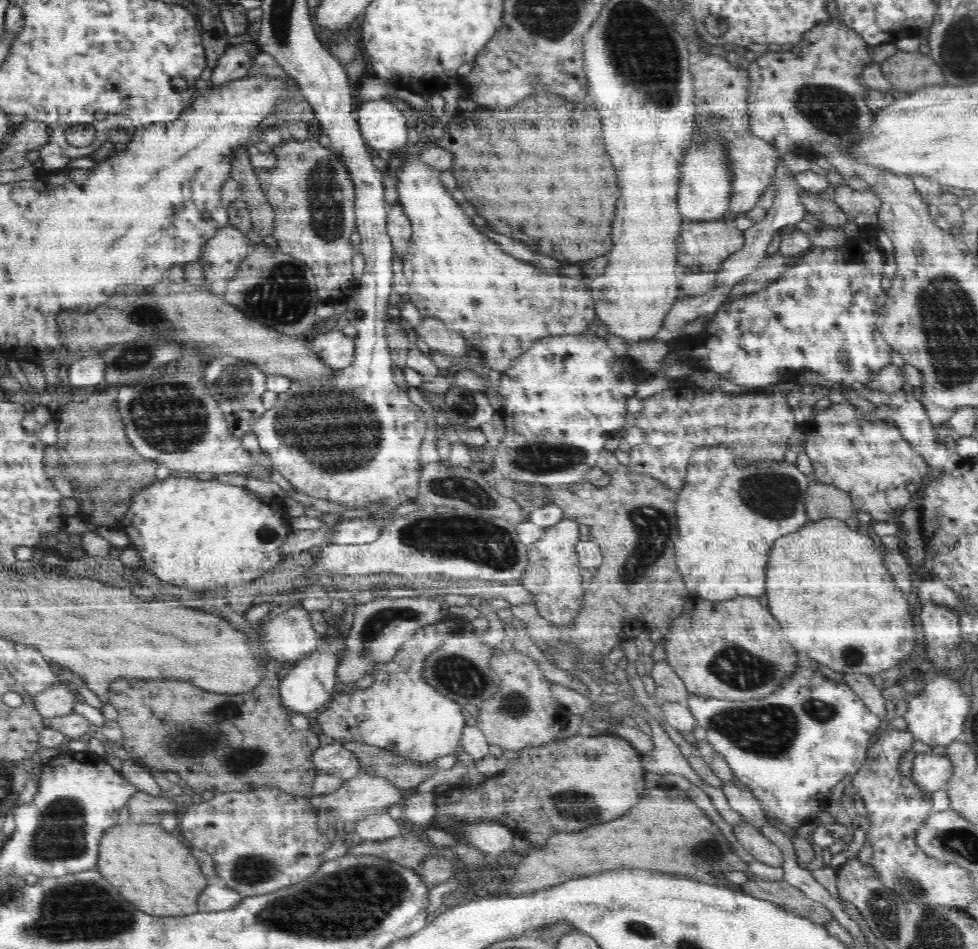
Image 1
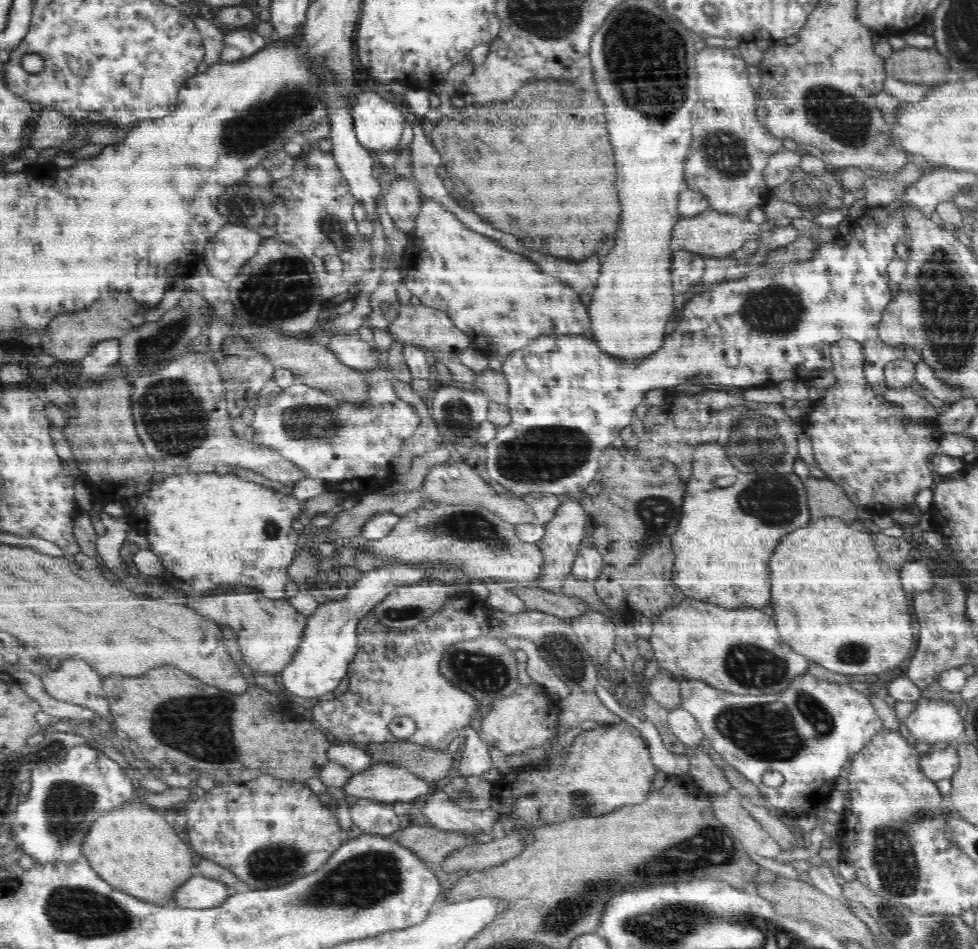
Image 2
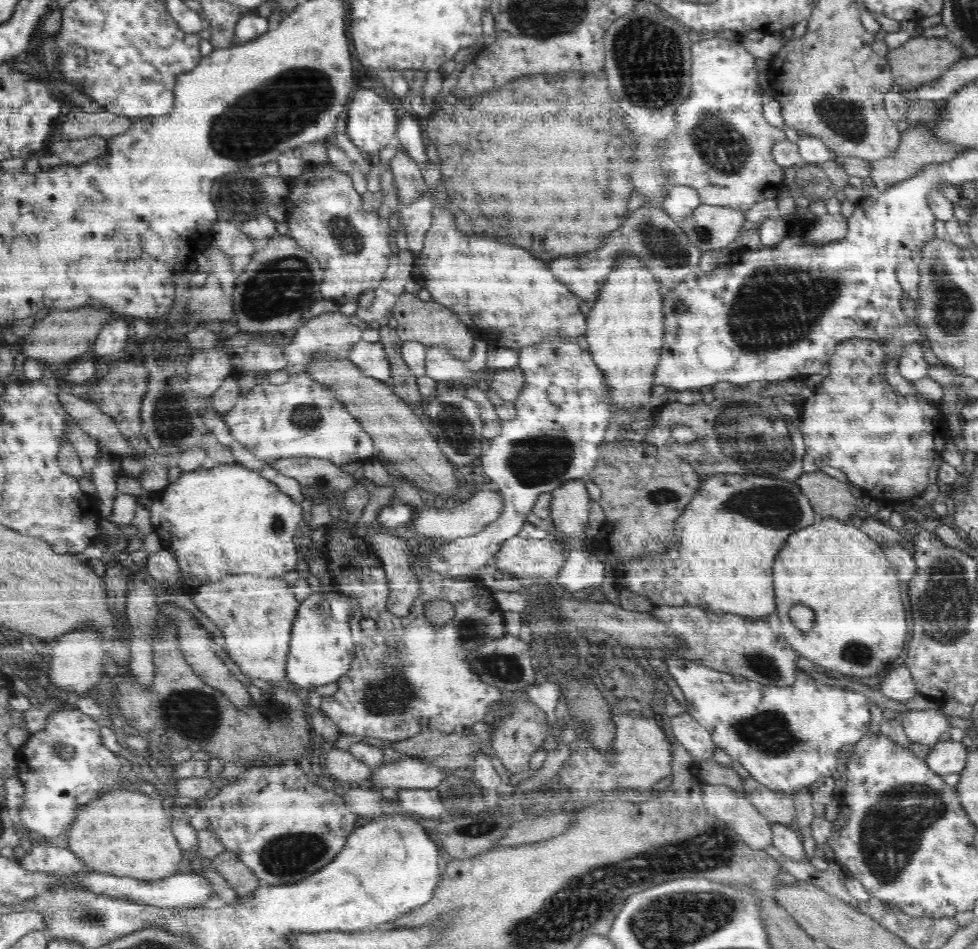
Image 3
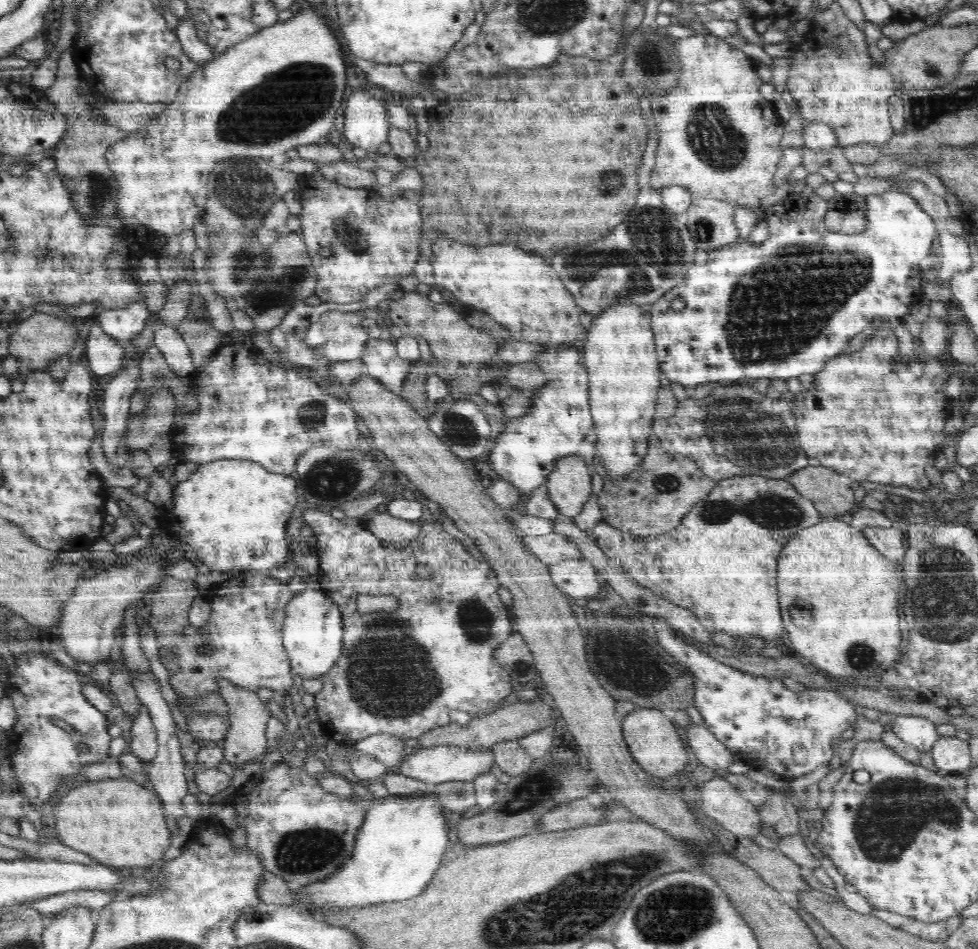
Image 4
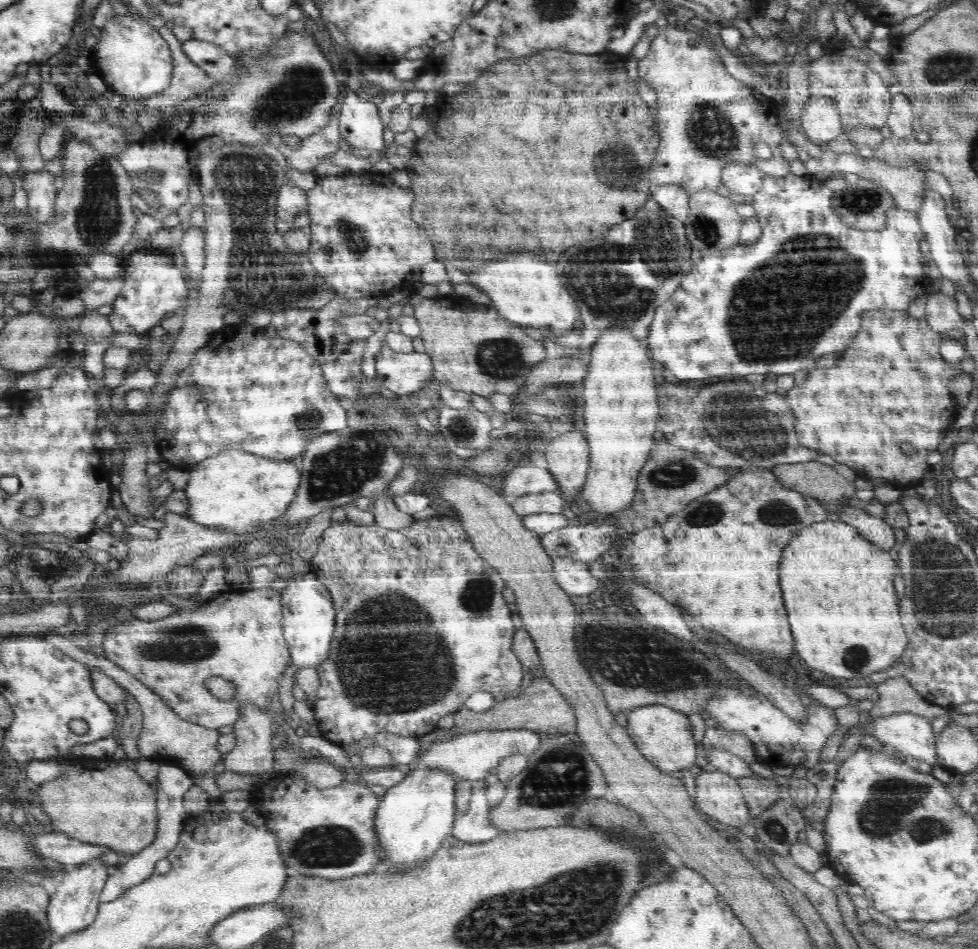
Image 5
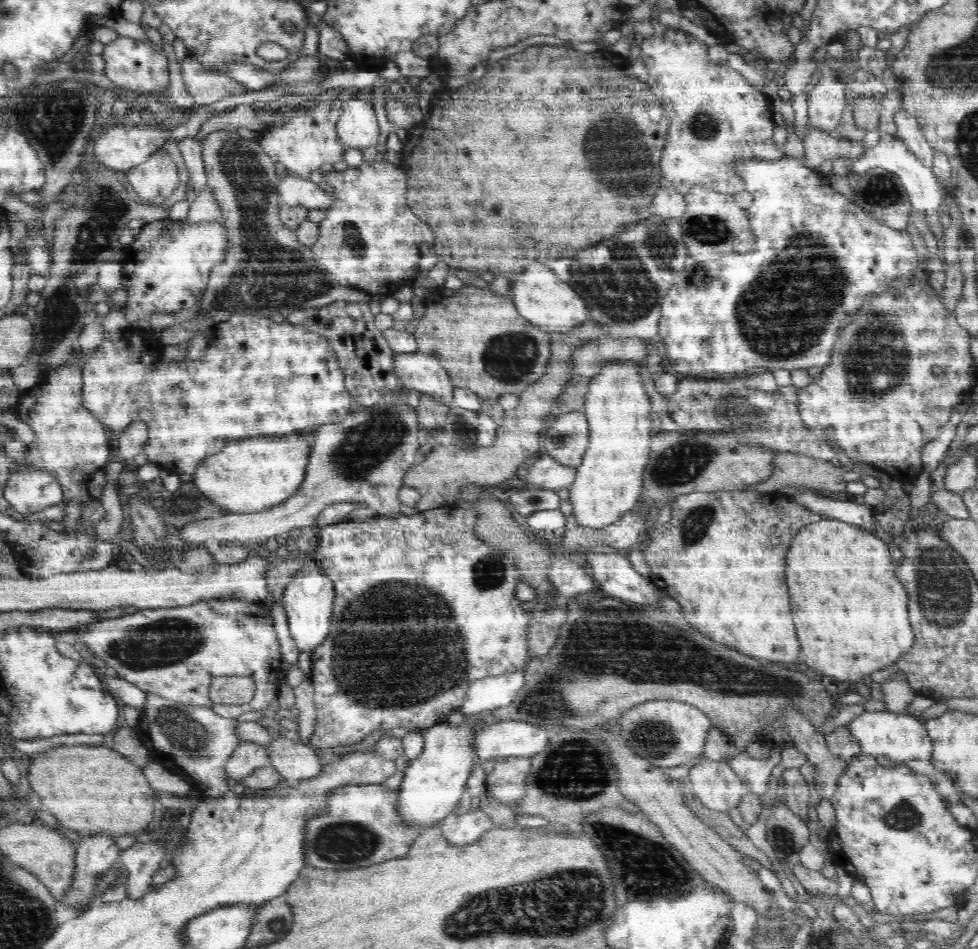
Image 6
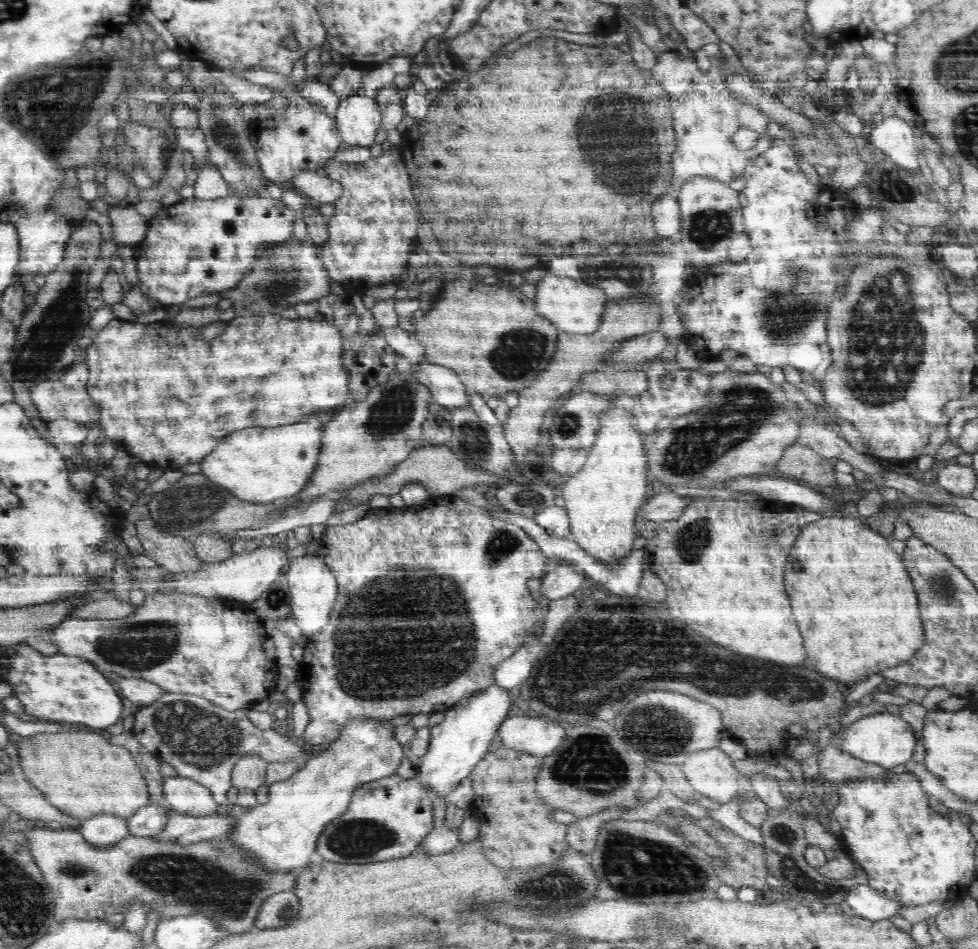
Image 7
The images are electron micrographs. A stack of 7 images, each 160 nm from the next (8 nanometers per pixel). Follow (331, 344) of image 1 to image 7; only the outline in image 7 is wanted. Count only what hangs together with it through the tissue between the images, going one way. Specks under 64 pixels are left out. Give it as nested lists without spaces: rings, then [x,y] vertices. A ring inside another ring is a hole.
[[[425,360],[420,362],[420,366],[414,370],[414,373],[415,379],[422,386],[430,388],[434,403],[450,406],[450,408],[464,406],[462,410],[468,408],[466,388],[460,384],[461,380],[458,380],[458,376],[452,369],[432,365]]]

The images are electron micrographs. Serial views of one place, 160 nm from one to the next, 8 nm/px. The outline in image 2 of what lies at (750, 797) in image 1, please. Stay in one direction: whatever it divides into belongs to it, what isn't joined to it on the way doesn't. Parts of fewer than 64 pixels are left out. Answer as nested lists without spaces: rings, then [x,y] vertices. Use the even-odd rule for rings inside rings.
[[[741,796],[741,807],[745,808],[750,816],[754,817],[760,825],[764,827],[767,834],[783,849],[783,851],[792,851],[801,845],[798,836],[799,832],[792,833],[778,816],[768,811],[766,807],[756,805],[757,800],[748,800]]]

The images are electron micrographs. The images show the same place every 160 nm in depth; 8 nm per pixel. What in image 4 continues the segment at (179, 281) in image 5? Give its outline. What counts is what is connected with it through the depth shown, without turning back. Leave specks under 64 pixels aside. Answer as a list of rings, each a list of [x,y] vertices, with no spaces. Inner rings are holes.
[[[140,282],[139,292],[141,300],[130,303],[124,308],[101,308],[96,321],[108,336],[126,342],[136,338],[147,326],[149,312],[147,312],[144,287]]]

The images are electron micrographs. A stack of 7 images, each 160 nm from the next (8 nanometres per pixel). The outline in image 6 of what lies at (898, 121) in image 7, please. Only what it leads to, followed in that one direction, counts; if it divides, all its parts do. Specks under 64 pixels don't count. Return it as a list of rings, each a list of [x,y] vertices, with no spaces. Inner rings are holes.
[[[896,134],[880,135],[879,143],[876,147],[865,148],[862,156],[850,164],[851,175],[854,179],[864,176],[872,168],[883,168],[888,172],[894,173],[903,188],[908,193],[909,201],[915,213],[919,212],[926,219],[926,224],[930,232],[938,241],[944,241],[944,228],[941,224],[940,205],[943,202],[946,189],[938,185],[938,179],[932,173],[932,169],[924,166],[921,160],[918,160],[907,144]]]

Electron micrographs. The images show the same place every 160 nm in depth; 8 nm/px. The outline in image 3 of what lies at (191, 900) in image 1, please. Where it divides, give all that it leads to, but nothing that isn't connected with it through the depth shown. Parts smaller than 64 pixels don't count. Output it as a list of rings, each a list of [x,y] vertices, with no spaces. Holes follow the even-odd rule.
[[[118,788],[108,796],[90,799],[88,804],[78,808],[78,812],[68,828],[69,849],[91,870],[112,876],[129,876],[138,880],[162,880],[183,871],[188,855],[178,845],[172,832],[172,822],[166,813],[167,806],[158,799],[130,789]]]

